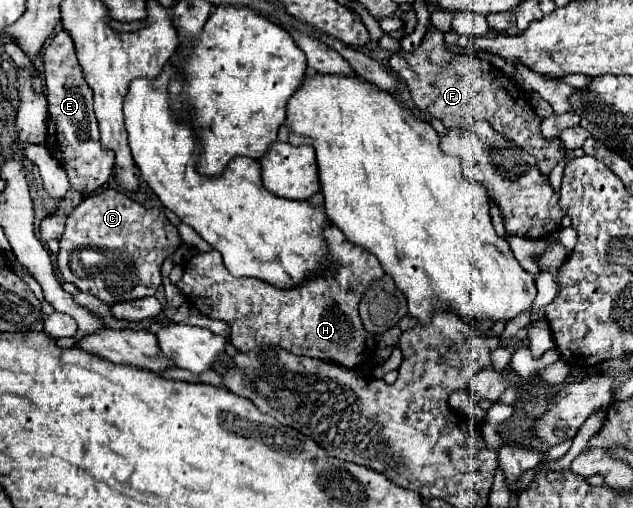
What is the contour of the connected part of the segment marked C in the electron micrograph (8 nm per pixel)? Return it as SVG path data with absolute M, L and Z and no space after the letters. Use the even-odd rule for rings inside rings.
M101 189L71 211L59 245L57 269L63 281L73 283L79 291L91 293L107 305L115 305L155 295L161 285L161 265L181 245L181 239L177 227L171 225L161 209L145 209L119 189ZM83 249L103 251L103 267L85 267L81 263Z

